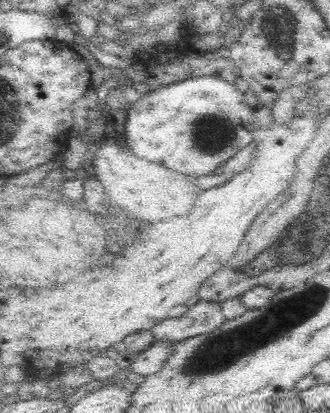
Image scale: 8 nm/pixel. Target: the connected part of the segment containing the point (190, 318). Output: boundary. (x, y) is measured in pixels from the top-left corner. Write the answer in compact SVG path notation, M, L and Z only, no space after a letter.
M194 301L180 317L166 318L150 329L153 342L164 341L170 348L187 338L208 334L225 321L220 305Z

